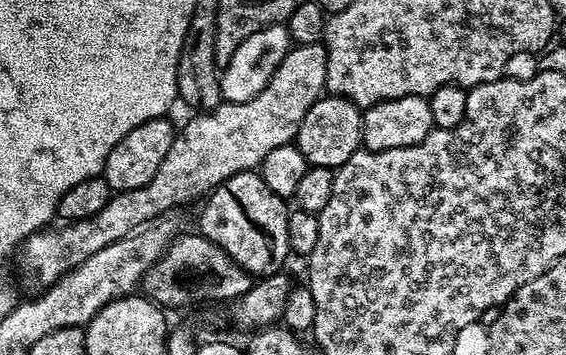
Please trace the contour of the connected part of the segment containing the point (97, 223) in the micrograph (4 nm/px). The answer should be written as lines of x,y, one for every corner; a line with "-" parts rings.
324,43
290,47
287,58
255,98
234,104
223,102
214,112
194,115
194,120
187,121
182,128
180,125
171,142
171,150
167,150
167,158
163,158
155,178
151,178
147,186
116,193
99,214
66,223
62,232
42,230
31,233
16,253
22,278
37,288
33,290
50,288
55,281
66,276
70,268
77,268
91,258
91,254
103,250
103,246
119,242
119,238
144,228
158,216
172,213
172,208
180,204
208,197
213,189
235,174
260,169
263,158
267,158
271,150
296,141
299,122
303,122
307,110
321,99
326,78
327,50

